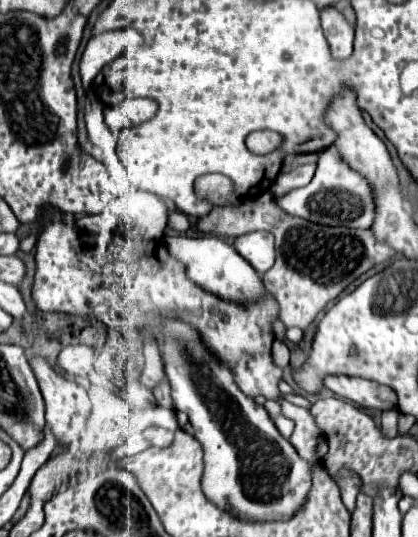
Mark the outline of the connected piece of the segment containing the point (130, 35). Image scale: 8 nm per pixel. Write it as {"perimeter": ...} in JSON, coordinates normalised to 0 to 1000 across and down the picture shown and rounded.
{"perimeter":[[[270,56],[237,63],[232,71],[218,71],[189,119],[199,164],[213,164],[222,145],[237,138],[237,130],[275,112],[285,101],[299,101],[304,93],[328,93],[337,86],[337,67],[323,56]]]}

